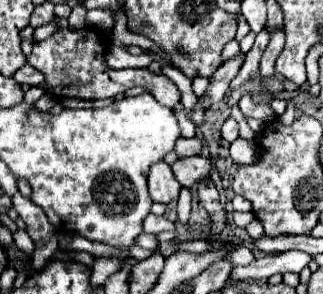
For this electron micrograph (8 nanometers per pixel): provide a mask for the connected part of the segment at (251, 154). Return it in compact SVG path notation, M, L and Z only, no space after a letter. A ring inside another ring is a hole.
M236 139L234 143L230 143L230 155L238 165L252 165L258 159L258 147L254 141Z

